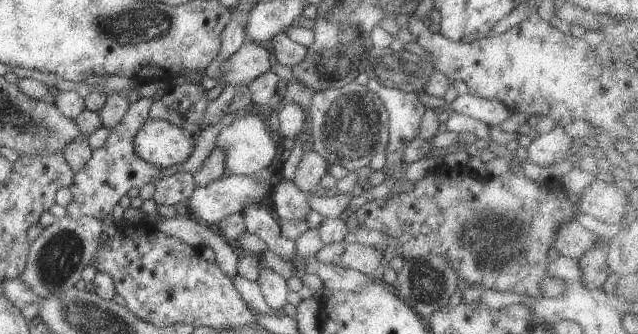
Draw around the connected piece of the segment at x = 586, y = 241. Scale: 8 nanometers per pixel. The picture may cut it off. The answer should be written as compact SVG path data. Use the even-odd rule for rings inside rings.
M575 220L569 221L569 223L563 223L563 225L557 229L557 233L555 233L555 241L552 247L554 247L561 256L577 259L579 261L587 249L591 249L591 247L595 247L595 245L601 245L601 243L605 243L605 241L608 241L609 248L607 257L609 257L609 251L611 251L611 241L613 241L613 238L607 239L599 237L596 233L585 229L581 223Z

